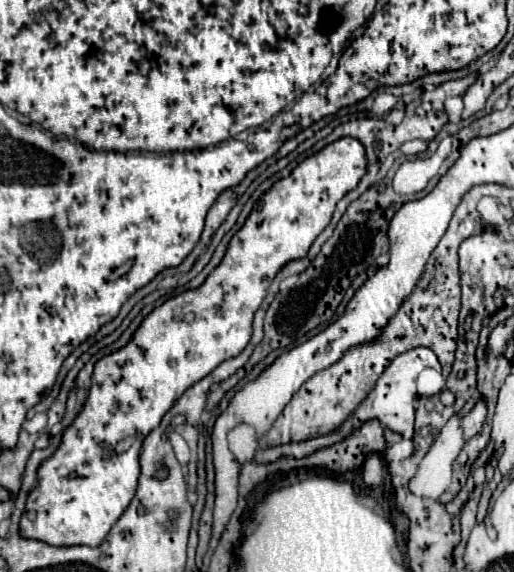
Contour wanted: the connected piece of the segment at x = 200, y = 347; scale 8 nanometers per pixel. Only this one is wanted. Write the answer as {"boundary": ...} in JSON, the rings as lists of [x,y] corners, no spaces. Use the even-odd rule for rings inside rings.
{"boundary":[[[351,136],[339,138],[337,142],[327,144],[323,150],[303,160],[291,172],[291,176],[277,180],[261,196],[243,228],[231,238],[221,264],[199,288],[173,296],[155,308],[143,318],[141,326],[125,348],[101,358],[95,364],[89,396],[81,414],[63,432],[57,452],[39,468],[39,486],[29,494],[27,508],[21,516],[21,536],[35,538],[51,546],[99,546],[105,540],[111,526],[127,510],[137,490],[137,478],[141,474],[139,452],[143,440],[159,426],[165,412],[191,384],[211,374],[221,362],[235,358],[247,346],[251,338],[253,314],[267,296],[271,280],[289,260],[307,256],[313,240],[329,224],[335,204],[357,186],[365,174],[365,166],[365,148]]]}

